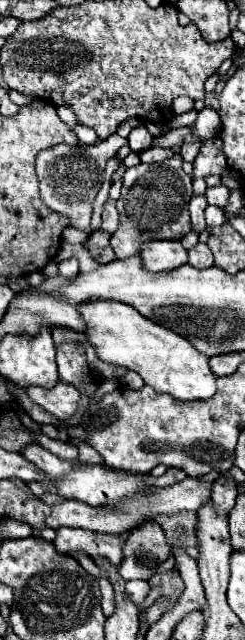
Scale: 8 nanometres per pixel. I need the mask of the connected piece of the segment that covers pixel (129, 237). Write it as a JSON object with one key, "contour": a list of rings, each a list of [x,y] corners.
{"contour":[[[175,153],[161,165],[137,165],[125,171],[123,175],[123,191],[117,201],[119,209],[119,227],[111,235],[111,247],[117,259],[125,259],[129,255],[137,255],[143,243],[151,239],[163,237],[183,237],[191,231],[189,221],[189,199],[193,193],[193,179],[183,171],[183,159]]]}

